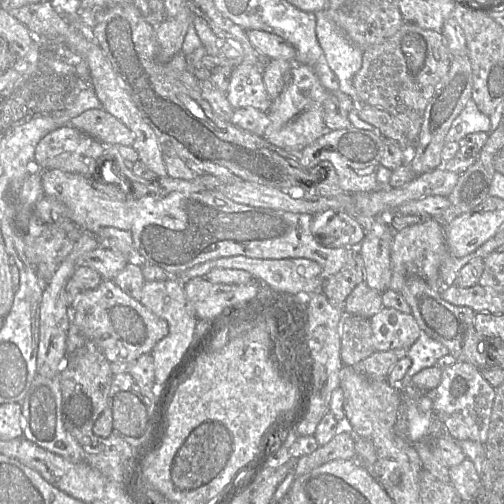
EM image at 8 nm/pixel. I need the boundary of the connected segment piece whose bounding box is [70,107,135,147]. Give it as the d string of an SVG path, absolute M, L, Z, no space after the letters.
M102 107L83 112L73 118L70 125L96 138L104 145L133 147L134 133Z

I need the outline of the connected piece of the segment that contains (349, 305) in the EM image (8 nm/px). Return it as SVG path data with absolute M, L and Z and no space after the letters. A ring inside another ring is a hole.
M365 281L358 284L346 298L345 313L370 319L382 309L382 292L370 288Z

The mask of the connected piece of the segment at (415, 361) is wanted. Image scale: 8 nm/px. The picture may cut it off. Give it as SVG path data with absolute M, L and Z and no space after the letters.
M420 329L420 335L418 339L408 348L407 356L411 359L411 366L402 379L402 384L411 384L412 377L424 368L437 365L437 361L449 354L449 350L440 342L432 339L424 331Z

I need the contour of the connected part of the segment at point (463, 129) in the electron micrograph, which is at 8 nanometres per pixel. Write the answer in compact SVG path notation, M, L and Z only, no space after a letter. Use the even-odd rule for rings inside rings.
M471 98L461 113L454 119L446 135L446 142L459 142L467 134L475 132L489 133L490 117L482 113Z

